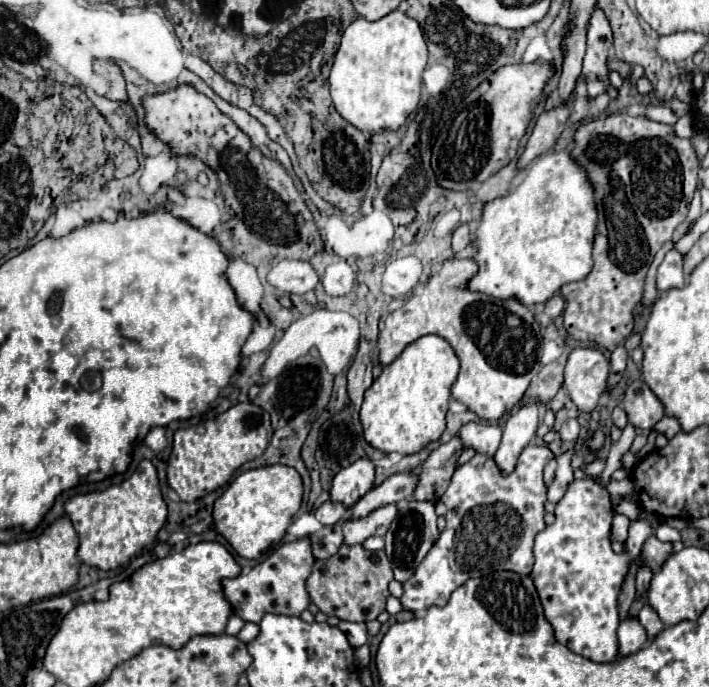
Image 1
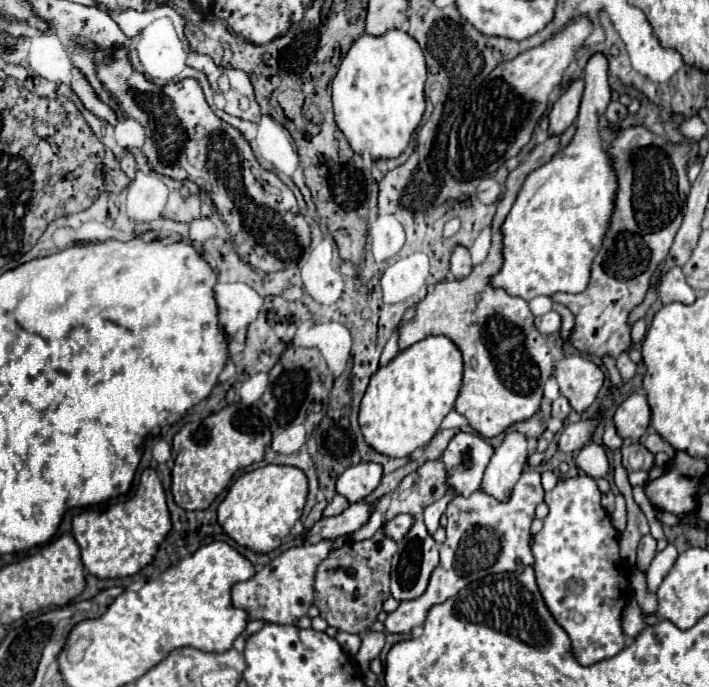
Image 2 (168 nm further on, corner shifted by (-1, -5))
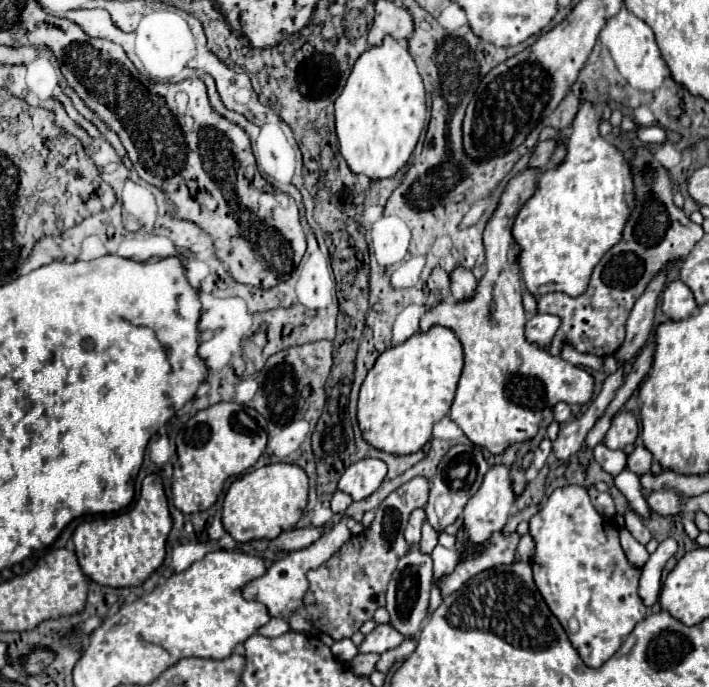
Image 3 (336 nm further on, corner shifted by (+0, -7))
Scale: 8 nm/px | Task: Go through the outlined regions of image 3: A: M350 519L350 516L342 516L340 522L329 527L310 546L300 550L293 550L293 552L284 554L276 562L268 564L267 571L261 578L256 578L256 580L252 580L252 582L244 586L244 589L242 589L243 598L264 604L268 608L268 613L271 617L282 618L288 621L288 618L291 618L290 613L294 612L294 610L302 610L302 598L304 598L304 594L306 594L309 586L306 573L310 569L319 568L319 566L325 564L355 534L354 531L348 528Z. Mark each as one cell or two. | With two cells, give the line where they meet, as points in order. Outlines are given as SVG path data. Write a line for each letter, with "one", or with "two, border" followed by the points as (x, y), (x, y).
A: one

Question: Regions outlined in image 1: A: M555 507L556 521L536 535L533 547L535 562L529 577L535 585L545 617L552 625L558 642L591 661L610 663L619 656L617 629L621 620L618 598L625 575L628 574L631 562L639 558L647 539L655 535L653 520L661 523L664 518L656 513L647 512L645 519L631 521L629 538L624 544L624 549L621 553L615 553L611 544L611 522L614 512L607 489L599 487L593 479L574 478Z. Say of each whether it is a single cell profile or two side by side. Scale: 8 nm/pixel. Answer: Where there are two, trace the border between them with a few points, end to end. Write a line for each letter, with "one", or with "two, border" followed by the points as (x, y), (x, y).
A: one

